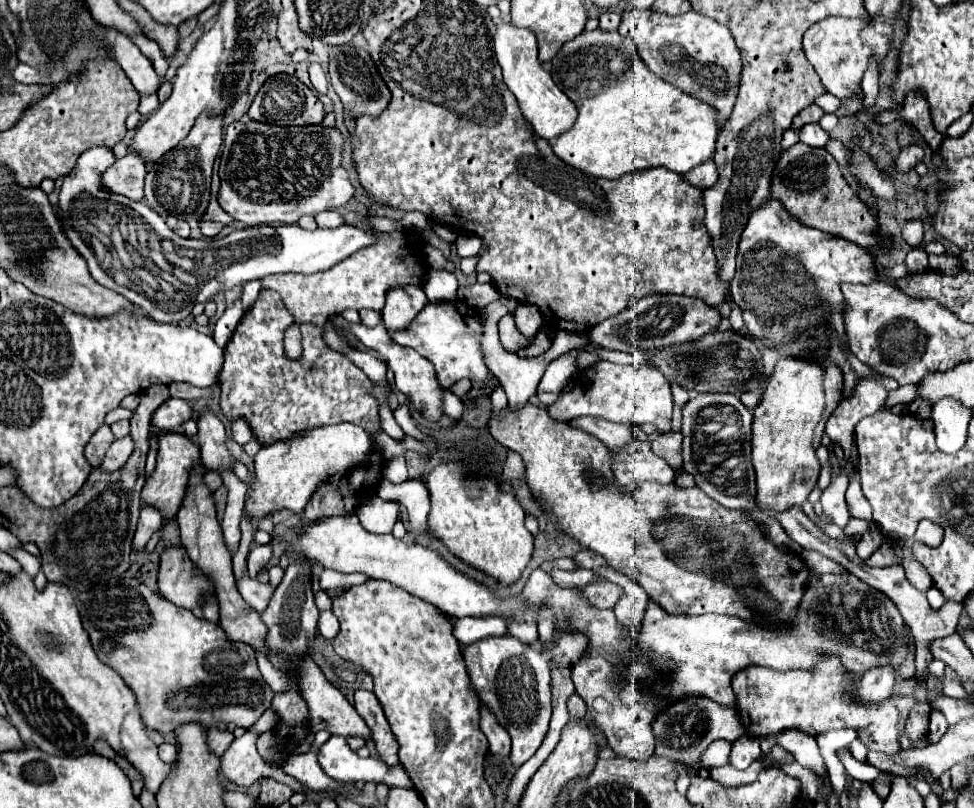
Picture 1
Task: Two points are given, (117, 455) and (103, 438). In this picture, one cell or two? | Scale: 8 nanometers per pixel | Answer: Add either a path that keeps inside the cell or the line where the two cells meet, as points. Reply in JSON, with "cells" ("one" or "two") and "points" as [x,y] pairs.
{"cells":"two","points":[[99,468],[106,452],[116,439]]}

